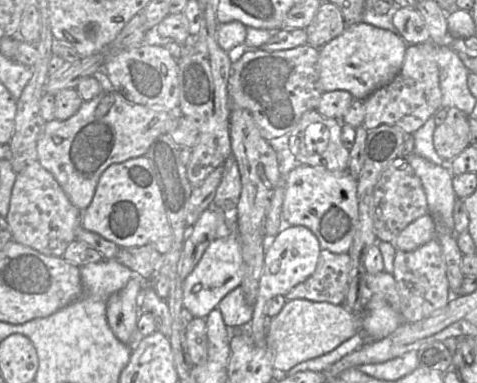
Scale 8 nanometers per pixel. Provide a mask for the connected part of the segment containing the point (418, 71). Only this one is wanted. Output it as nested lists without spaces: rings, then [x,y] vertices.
[[[432,41],[407,45],[402,66],[395,78],[364,99],[363,126],[366,129],[370,130],[381,124],[387,124],[397,126],[407,134],[414,134],[441,108],[442,93],[439,66],[433,55],[434,45]]]

